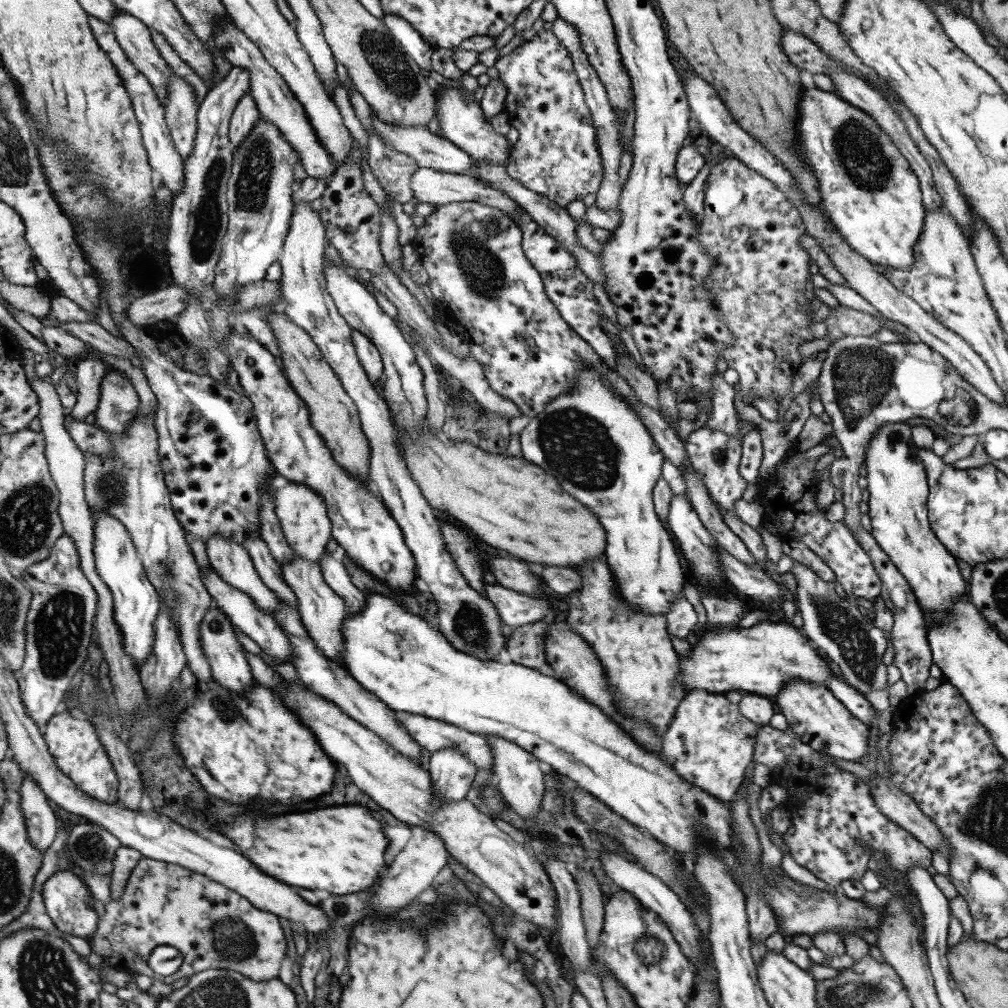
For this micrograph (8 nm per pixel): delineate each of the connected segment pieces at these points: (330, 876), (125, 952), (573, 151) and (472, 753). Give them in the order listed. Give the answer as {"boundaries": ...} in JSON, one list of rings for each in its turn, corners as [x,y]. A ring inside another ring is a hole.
{"boundaries":[[[[337,806],[337,808],[323,808],[313,812],[301,812],[301,814],[283,814],[277,818],[251,818],[249,816],[237,816],[231,822],[223,824],[219,828],[239,850],[257,866],[257,870],[265,876],[277,878],[277,881],[285,886],[296,889],[301,886],[307,890],[327,890],[331,894],[351,894],[357,890],[363,890],[373,884],[373,880],[379,874],[379,868],[385,866],[383,854],[389,846],[387,838],[381,832],[381,824],[373,818],[373,814],[367,808],[361,806]]],[[[141,856],[125,882],[122,895],[110,899],[104,905],[104,912],[100,921],[98,919],[94,934],[89,936],[89,945],[113,970],[145,974],[165,984],[207,969],[219,968],[238,972],[249,980],[271,980],[279,977],[278,970],[284,959],[286,946],[283,931],[277,921],[278,916],[257,910],[234,890],[188,869]],[[161,944],[171,945],[181,954],[182,962],[171,975],[153,973],[147,965],[149,953]]],[[[541,28],[529,41],[515,47],[507,56],[498,58],[493,68],[497,69],[498,77],[506,88],[502,110],[518,132],[510,157],[503,166],[507,176],[564,208],[571,200],[581,200],[585,194],[593,194],[602,179],[602,162],[591,115],[584,103],[583,91],[568,50],[550,30]]],[[[394,711],[394,715],[411,740],[430,754],[441,749],[457,749],[467,756],[467,761],[476,770],[489,771],[493,767],[491,748],[483,735],[475,736],[441,720],[410,715],[409,712]]]]}

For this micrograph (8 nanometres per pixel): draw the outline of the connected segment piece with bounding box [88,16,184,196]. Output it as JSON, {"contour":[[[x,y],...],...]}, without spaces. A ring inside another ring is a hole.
{"contour":[[[88,16],[88,23],[94,39],[98,42],[99,48],[105,52],[107,58],[114,64],[128,97],[132,102],[134,117],[138,122],[138,129],[140,130],[140,137],[146,152],[148,165],[161,176],[161,182],[170,190],[172,196],[178,194],[183,186],[184,160],[180,157],[180,154],[175,150],[171,142],[171,137],[164,121],[164,108],[155,98],[155,93],[149,82],[147,82],[147,79],[133,66],[132,62],[129,62],[129,59],[120,50],[120,46],[114,39],[111,27],[102,20],[93,18],[92,16]]]}

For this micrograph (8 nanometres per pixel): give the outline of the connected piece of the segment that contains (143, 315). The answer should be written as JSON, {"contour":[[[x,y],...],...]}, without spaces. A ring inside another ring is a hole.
{"contour":[[[171,286],[133,299],[128,305],[127,317],[133,325],[141,328],[148,328],[161,320],[175,322],[187,304],[187,298],[189,295],[183,289]]]}

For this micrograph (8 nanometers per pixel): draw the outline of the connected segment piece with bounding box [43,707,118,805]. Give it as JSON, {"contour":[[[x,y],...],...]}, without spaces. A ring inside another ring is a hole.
{"contour":[[[63,707],[48,720],[44,730],[44,741],[48,746],[48,753],[56,762],[56,768],[85,795],[107,805],[115,805],[117,801],[117,787],[115,771],[109,763],[99,738],[91,722],[71,716]]]}

